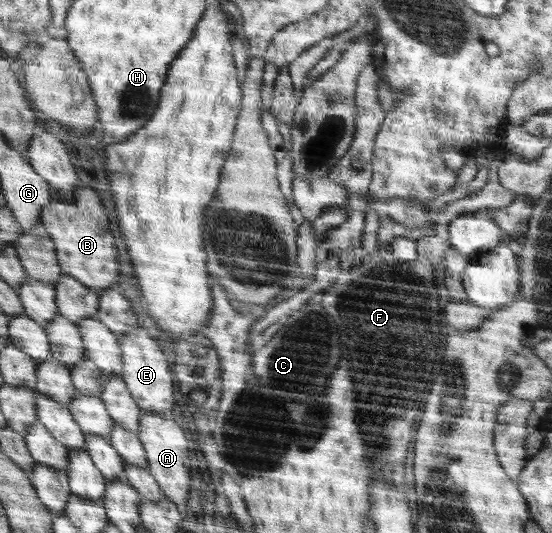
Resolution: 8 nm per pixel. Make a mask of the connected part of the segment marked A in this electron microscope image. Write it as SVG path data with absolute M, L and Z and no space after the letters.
M144 411L141 414L137 437L144 447L147 469L160 485L163 497L184 510L184 504L187 503L190 490L190 467L188 463L191 462L184 430L172 417Z

